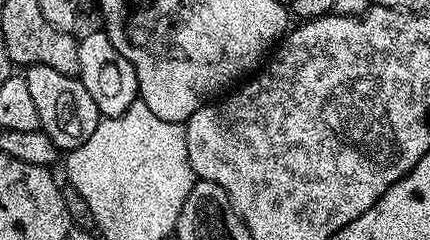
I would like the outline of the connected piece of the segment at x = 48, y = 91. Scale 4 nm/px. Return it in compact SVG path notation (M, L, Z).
M34 65L23 72L26 85L30 85L30 94L34 105L38 109L39 130L44 131L52 138L52 143L61 152L67 153L78 149L94 133L102 118L98 105L94 105L94 97L86 93L86 85L82 85L79 78L66 73L58 73L58 69L50 69L50 65Z

